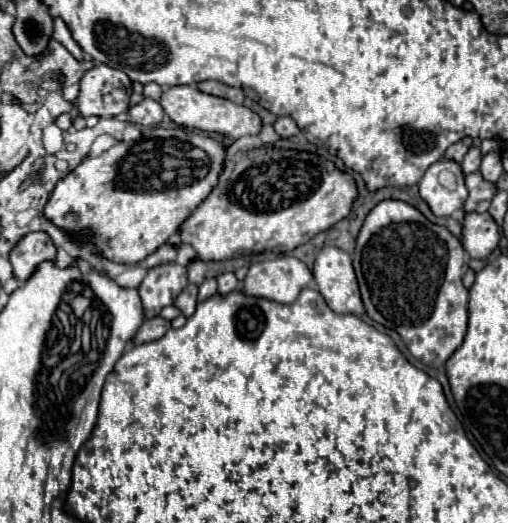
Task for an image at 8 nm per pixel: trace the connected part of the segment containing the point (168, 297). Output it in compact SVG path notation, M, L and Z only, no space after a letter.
M156 265L148 271L144 281L138 287L142 299L144 317L152 319L168 305L174 305L180 291L188 285L186 267L182 265Z

